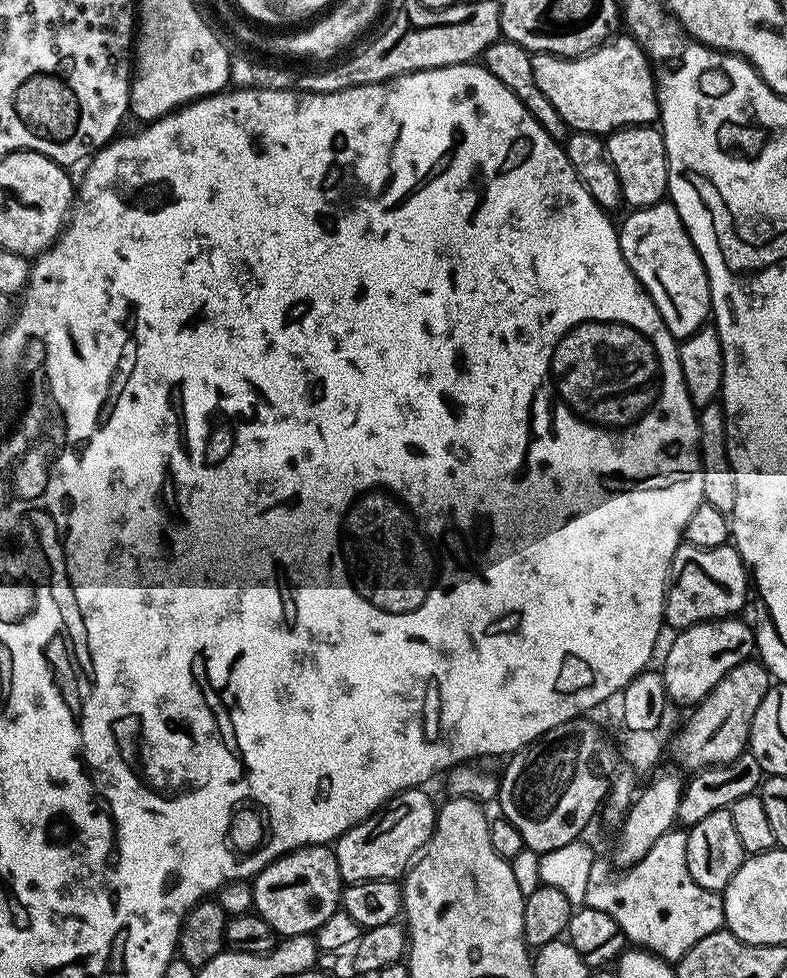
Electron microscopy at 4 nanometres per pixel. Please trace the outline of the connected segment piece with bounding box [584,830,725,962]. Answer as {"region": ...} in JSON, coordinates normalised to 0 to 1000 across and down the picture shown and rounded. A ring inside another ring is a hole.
{"region":[[[855,849],[841,853],[841,857],[836,857],[836,861],[831,861],[831,865],[826,865],[826,869],[821,869],[818,876],[792,894],[787,894],[774,880],[773,884],[762,877],[753,878],[742,919],[746,927],[765,930],[765,935],[775,935],[775,939],[780,939],[780,943],[785,943],[794,962],[799,966],[821,973],[830,973],[834,978],[850,984],[864,982],[872,975],[872,971],[877,971],[877,967],[882,967],[882,963],[892,963],[892,959],[897,959],[897,955],[907,955],[921,948],[919,915],[887,906],[887,902],[882,902],[882,898],[877,898],[877,890],[872,885],[874,853],[873,850],[864,850]]]}

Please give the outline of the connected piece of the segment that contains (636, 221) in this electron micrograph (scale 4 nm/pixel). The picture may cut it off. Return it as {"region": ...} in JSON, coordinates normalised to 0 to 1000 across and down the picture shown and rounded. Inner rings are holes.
{"region":[[[851,207],[827,209],[797,219],[793,230],[785,233],[793,266],[826,301],[841,329],[846,329],[846,337],[860,349],[870,348],[901,330],[905,318],[905,298],[892,264]]]}

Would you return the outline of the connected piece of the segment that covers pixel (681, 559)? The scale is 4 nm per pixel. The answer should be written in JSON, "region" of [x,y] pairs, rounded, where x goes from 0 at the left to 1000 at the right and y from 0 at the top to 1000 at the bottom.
{"region":[[[873,554],[865,555],[849,585],[849,602],[844,608],[845,639],[863,644],[887,636],[934,631],[950,605],[953,609],[953,586],[929,555],[911,560],[888,560]]]}

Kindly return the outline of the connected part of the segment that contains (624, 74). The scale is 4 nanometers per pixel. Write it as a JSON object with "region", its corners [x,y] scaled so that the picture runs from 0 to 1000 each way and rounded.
{"region":[[[788,36],[742,57],[700,57],[693,53],[677,56],[679,84],[684,84],[684,92],[699,100],[704,112],[714,117],[723,132],[771,137],[803,127],[835,126],[839,106],[834,103],[830,66],[807,39]]]}

